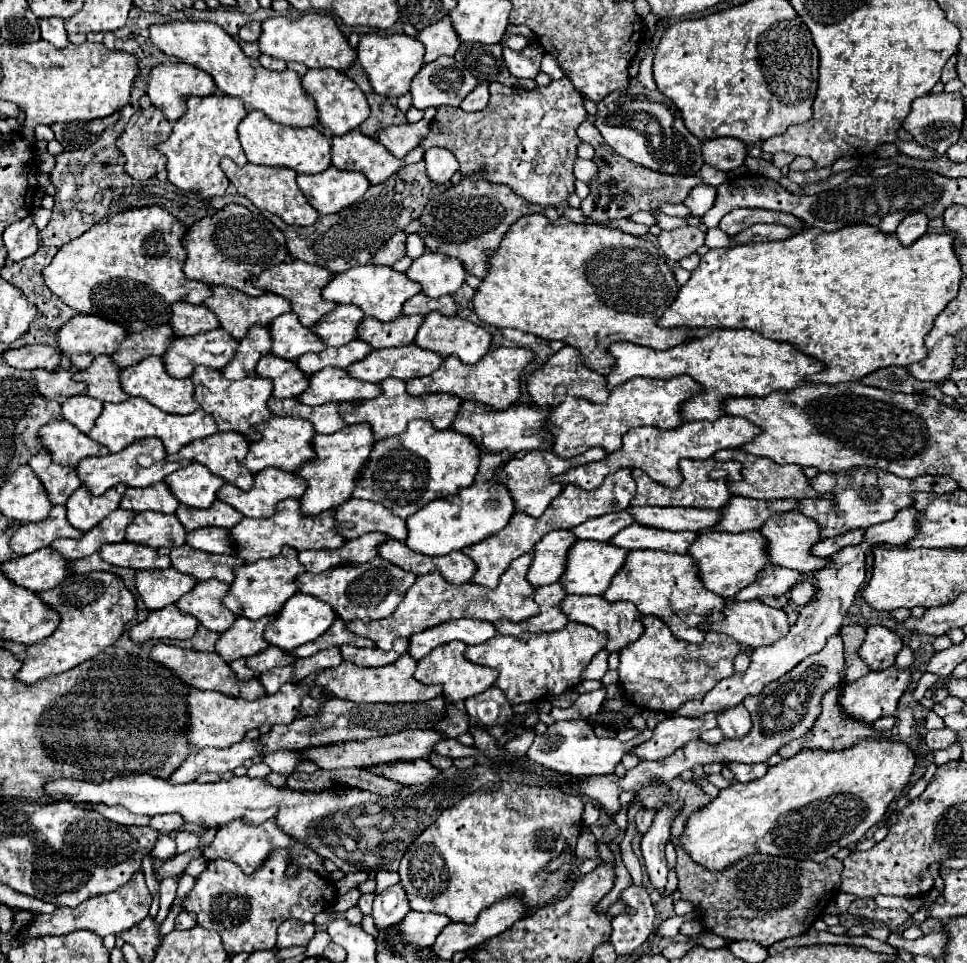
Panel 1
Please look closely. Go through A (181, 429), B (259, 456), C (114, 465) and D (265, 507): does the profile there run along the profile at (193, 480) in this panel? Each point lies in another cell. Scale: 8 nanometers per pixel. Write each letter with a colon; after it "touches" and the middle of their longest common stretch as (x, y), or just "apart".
A: apart
B: apart
C: touches (175, 471)
D: touches (219, 489)

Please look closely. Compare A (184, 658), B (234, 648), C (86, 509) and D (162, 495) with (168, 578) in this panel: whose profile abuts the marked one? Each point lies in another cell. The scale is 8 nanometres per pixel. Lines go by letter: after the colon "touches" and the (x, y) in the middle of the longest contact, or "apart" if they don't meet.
A: apart
B: apart
C: apart
D: apart

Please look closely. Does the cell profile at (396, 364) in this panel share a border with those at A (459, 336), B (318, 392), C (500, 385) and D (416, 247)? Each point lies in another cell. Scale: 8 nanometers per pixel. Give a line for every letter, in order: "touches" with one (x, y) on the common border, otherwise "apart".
A: touches (429, 349)
B: touches (360, 379)
C: touches (428, 374)
D: apart

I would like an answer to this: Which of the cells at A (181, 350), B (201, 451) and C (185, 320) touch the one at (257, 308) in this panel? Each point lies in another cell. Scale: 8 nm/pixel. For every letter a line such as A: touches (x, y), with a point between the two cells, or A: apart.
A: touches (229, 333)
B: apart
C: touches (213, 312)

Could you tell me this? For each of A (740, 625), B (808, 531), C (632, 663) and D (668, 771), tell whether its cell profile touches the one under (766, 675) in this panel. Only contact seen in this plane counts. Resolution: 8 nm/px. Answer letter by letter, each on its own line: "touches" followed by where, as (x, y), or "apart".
A: touches (775, 641)
B: touches (826, 566)
C: touches (705, 693)
D: touches (790, 670)

